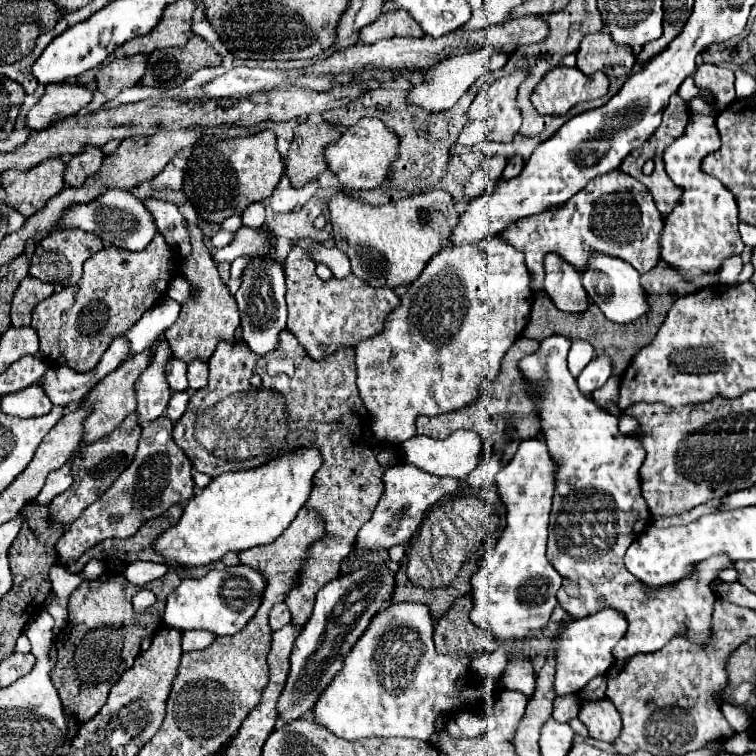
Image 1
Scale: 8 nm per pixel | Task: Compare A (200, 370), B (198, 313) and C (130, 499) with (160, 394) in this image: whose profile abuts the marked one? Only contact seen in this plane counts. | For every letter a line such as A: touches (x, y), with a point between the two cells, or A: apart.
A: apart
B: touches (169, 345)
C: touches (153, 419)

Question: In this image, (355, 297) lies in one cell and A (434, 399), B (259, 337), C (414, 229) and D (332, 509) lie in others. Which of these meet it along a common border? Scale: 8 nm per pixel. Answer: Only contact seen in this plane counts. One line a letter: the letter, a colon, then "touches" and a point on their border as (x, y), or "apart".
A: touches (383, 324)
B: touches (285, 294)
C: touches (370, 283)
D: touches (308, 353)

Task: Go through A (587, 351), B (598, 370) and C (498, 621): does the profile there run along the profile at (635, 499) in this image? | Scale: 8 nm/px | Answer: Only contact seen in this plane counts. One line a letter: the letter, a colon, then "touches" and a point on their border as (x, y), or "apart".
A: touches (566, 363)
B: touches (579, 389)
C: touches (551, 504)

